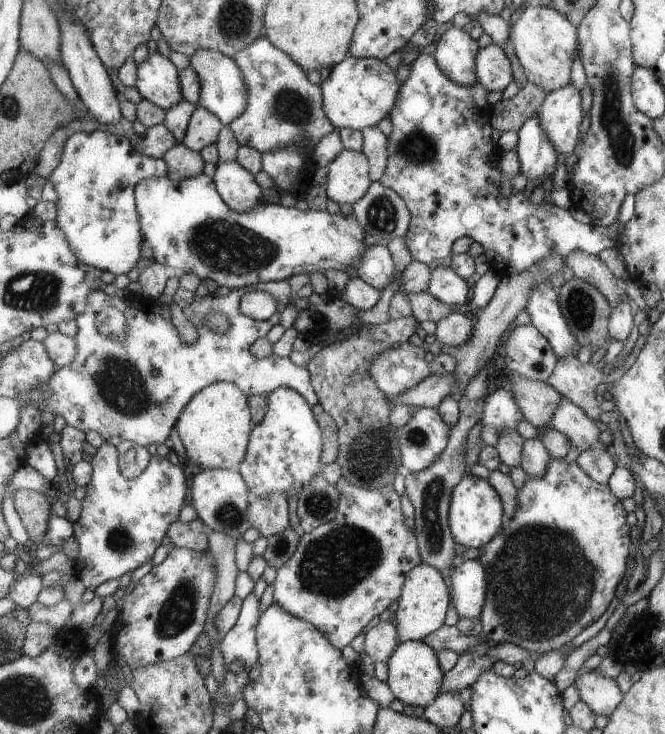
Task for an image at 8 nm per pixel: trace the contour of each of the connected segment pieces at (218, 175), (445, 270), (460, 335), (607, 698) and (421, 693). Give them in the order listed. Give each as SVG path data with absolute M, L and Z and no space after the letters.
M217 161L212 177L216 190L231 210L245 214L255 210L253 206L259 202L261 188L255 176L237 161Z
M436 266L431 269L431 278L429 278L429 286L427 286L426 291L429 292L433 298L437 298L439 302L443 302L447 305L463 305L470 300L467 298L469 287L465 279L461 278L450 266Z
M459 313L447 314L436 322L435 338L447 346L463 346L472 337L473 324L466 315Z
M597 669L576 676L573 682L581 699L596 715L608 717L617 708L623 694L614 679L603 676Z
M421 641L400 642L386 664L388 673L383 683L389 687L394 698L403 705L422 706L423 709L432 704L439 694L444 678L444 672L441 671L440 662L436 658L436 651L432 647Z

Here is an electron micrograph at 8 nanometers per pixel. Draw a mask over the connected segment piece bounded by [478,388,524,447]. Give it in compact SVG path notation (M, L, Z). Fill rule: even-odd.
M504 388L488 393L481 408L483 412L478 420L481 422L481 440L492 447L497 444L503 430L515 430L519 422L524 420L513 396Z

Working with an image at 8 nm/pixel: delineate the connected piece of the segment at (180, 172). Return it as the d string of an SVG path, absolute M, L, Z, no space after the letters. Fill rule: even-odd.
M175 143L173 148L169 148L162 159L168 164L168 177L175 182L199 176L205 165L198 152L189 150L181 143Z

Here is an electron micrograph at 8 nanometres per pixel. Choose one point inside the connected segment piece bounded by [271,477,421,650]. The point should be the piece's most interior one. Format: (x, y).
(342, 573)

